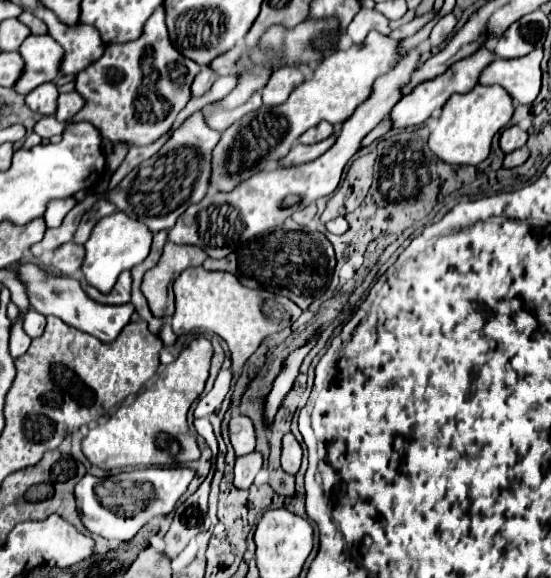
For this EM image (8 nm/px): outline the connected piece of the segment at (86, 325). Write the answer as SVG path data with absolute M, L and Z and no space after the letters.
M34 264L18 266L16 272L18 272L20 280L26 286L26 292L28 292L28 299L32 309L40 314L44 314L44 316L54 314L56 318L62 318L66 324L70 324L72 328L82 330L82 332L88 332L94 338L98 338L100 342L104 342L104 344L110 344L110 342L114 342L120 336L122 328L130 322L130 316L134 312L134 306L132 304L124 304L124 306L104 306L104 304L92 302L84 294L84 290L80 286L80 280L66 278L66 276L58 276L58 278L48 276L46 272L42 272Z

